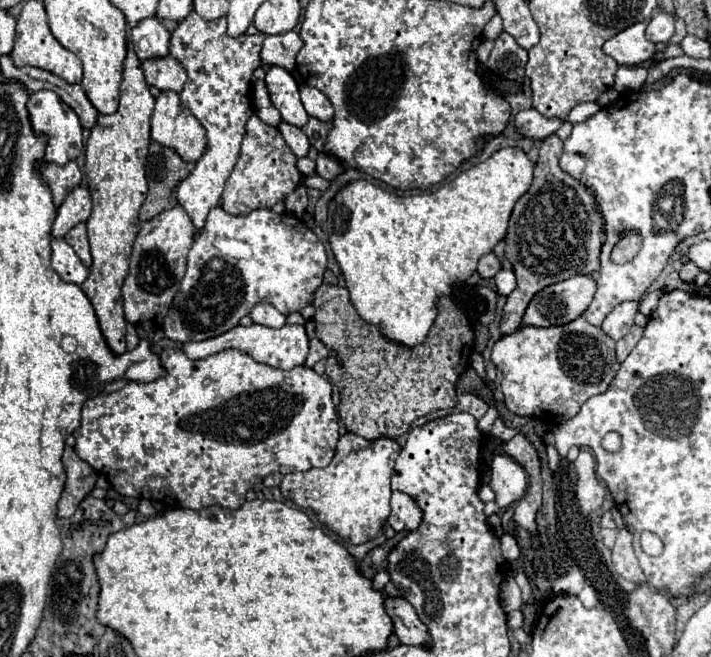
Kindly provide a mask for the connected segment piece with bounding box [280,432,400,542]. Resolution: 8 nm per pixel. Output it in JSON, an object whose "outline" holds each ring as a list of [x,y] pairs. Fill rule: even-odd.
{"outline":[[[346,432],[340,436],[336,454],[326,468],[286,474],[280,490],[286,500],[292,500],[302,510],[314,512],[340,538],[350,542],[356,530],[362,530],[366,538],[374,538],[390,514],[390,476],[398,454],[400,446],[392,438],[364,440]]]}

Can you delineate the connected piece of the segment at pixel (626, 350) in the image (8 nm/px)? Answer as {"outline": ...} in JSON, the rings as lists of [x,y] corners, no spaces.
{"outline":[[[632,326],[632,330],[624,338],[620,338],[616,342],[616,360],[624,362],[626,356],[632,352],[632,348],[638,344],[640,338],[642,338],[642,328],[640,326]]]}

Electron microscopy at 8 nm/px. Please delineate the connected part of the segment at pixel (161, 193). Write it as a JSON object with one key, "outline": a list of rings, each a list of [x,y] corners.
{"outline":[[[156,142],[150,144],[146,180],[148,180],[148,198],[140,208],[140,220],[146,222],[158,216],[162,210],[174,208],[178,184],[194,170],[192,162],[184,162],[174,150],[164,148]]]}

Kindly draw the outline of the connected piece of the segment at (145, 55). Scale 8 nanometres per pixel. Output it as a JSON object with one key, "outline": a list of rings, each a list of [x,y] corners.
{"outline":[[[146,18],[130,30],[136,56],[144,62],[150,58],[164,58],[170,52],[170,32],[158,18]]]}

